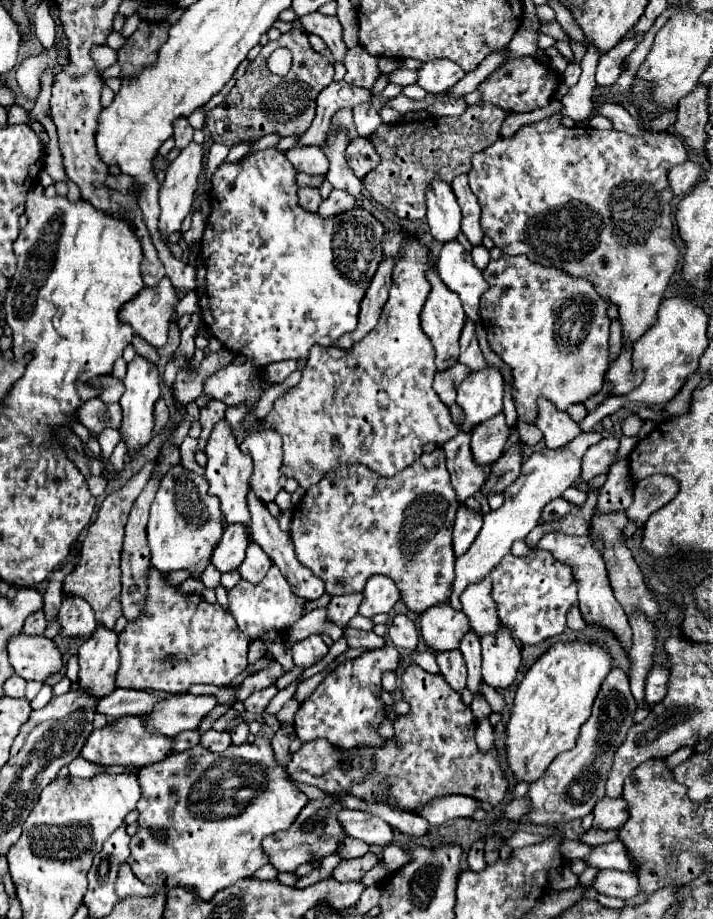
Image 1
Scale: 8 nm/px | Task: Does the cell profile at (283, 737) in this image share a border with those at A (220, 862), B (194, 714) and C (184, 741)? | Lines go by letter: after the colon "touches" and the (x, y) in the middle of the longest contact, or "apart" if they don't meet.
A: touches (275, 755)
B: apart
C: apart

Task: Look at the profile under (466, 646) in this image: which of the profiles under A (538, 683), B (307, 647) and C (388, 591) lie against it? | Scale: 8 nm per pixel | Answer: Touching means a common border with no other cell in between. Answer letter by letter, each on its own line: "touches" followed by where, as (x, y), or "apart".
A: apart
B: apart
C: apart

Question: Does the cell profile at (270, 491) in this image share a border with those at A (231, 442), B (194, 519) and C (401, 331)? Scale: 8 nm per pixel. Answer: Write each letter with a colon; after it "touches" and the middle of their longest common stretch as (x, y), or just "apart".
A: touches (252, 462)
B: apart
C: touches (281, 443)

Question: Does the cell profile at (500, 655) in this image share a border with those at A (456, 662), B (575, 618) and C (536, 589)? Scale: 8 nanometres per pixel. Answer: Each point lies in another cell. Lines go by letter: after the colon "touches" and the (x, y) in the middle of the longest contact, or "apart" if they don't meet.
A: apart
B: apart
C: touches (511, 632)

